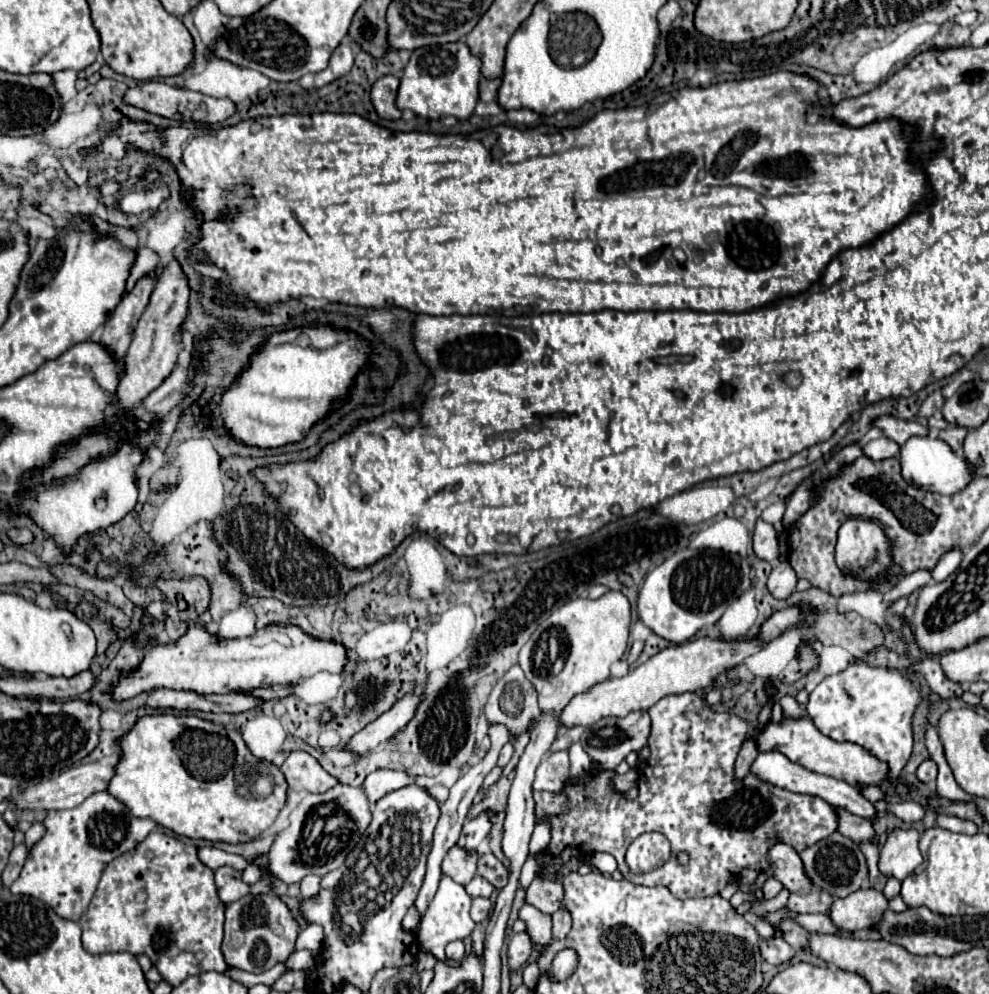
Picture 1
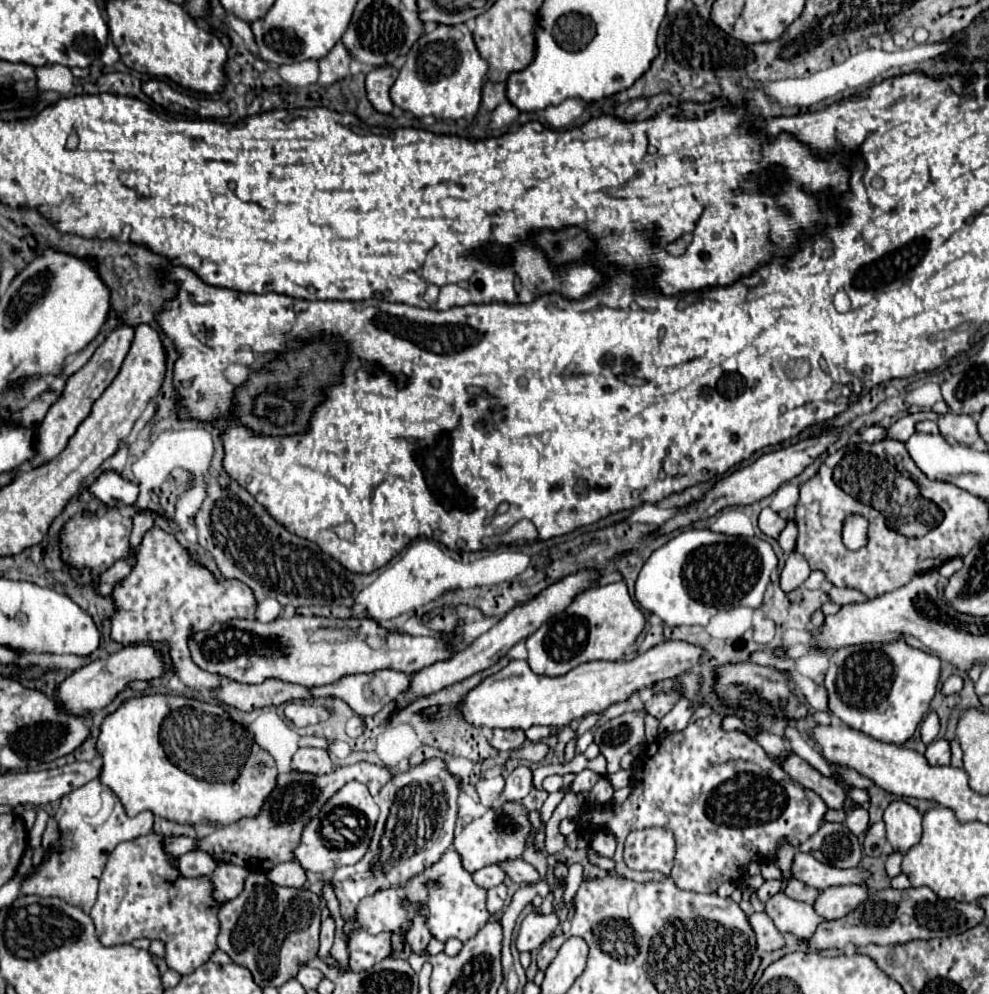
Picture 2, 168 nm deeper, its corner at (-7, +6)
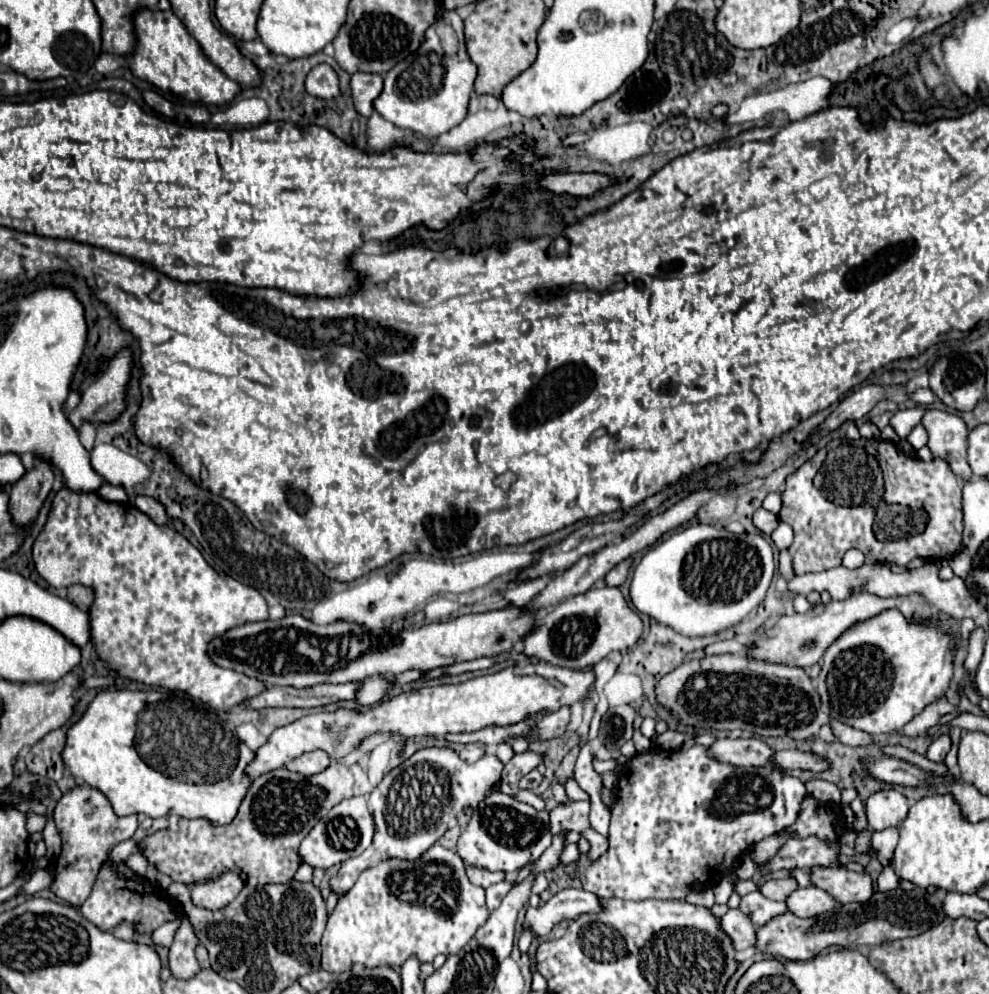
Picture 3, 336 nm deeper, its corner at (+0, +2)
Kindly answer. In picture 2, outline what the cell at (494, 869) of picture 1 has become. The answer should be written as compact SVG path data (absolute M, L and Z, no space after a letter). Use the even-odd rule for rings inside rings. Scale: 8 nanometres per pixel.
M523 859L519 861L505 861L501 865L501 869L515 881L515 883L529 883L529 885L537 885L541 881L541 875L537 873L535 867L531 867L529 863L525 863Z

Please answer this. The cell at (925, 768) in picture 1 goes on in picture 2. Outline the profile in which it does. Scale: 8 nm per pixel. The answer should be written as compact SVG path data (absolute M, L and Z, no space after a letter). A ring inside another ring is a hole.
M935 739L931 745L927 745L925 757L931 765L947 765L951 759L951 749L947 739Z

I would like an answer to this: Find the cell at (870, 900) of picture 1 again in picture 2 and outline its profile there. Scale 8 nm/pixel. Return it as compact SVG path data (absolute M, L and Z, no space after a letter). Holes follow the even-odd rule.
M865 885L827 887L817 895L813 909L823 919L835 919L835 917L843 917L843 913L847 913L847 909L855 909L855 905L859 905L859 901L863 901L863 897L867 897Z

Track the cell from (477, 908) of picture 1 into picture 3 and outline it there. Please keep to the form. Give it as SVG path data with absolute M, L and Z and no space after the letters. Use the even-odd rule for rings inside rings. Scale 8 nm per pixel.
M502 881L502 883L496 883L496 885L490 885L486 889L486 907L492 911L500 905L500 901L506 897L506 893L512 889L512 883L508 881Z

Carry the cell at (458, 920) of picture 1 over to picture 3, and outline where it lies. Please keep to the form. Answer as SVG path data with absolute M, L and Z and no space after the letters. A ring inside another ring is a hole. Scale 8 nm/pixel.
M434 845L416 863L388 859L372 869L366 869L354 887L342 899L338 899L338 905L328 917L326 931L322 935L322 969L330 973L342 973L356 963L366 967L400 967L410 955L418 955L422 963L432 961L438 953L452 955L474 937L476 929L486 923L488 915L490 913L484 905L484 889L468 881L464 863L456 851Z

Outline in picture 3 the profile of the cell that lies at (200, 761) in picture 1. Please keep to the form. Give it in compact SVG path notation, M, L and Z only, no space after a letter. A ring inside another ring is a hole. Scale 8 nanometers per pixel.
M102 691L90 703L88 711L78 723L68 729L68 741L62 759L74 777L90 787L102 791L114 807L116 815L148 815L152 819L170 813L184 819L208 819L214 825L228 825L234 821L244 793L252 779L244 773L252 761L254 751L238 737L226 743L222 719L214 709L196 703L186 693L170 691Z

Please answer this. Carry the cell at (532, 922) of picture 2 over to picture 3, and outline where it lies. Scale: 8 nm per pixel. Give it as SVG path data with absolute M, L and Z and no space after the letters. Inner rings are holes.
M564 889L556 893L548 903L540 907L528 907L524 927L532 931L534 937L544 937L552 931L554 925L558 925L564 919L576 919L584 913L598 913L600 903L594 893L588 893L584 889Z

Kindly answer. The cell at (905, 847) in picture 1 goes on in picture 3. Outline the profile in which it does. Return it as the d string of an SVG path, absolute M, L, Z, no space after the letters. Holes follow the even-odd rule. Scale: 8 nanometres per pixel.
M882 789L874 793L866 801L866 817L870 829L888 829L888 827L898 827L898 823L908 817L908 799L896 791L896 789Z

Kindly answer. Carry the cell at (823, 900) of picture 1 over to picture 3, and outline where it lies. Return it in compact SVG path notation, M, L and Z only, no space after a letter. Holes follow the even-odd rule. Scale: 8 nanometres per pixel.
M786 877L786 879L772 879L768 883L764 883L760 887L760 891L774 901L786 901L788 893L792 893L792 889L798 889L798 881L794 877Z

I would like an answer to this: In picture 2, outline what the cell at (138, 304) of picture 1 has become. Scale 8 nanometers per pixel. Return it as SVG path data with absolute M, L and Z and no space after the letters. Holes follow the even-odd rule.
M121 325L121 327L113 329L113 333L97 347L93 357L89 359L89 363L67 379L63 393L49 407L43 423L37 429L37 435L39 435L37 437L37 453L35 453L33 461L31 461L31 467L41 467L41 465L49 463L51 459L55 459L65 449L67 441L71 439L71 435L79 427L79 421L83 421L83 417L87 417L87 413L91 411L93 401L97 397L101 397L101 393L107 389L107 385L119 373L119 365L123 363L123 357L127 355L127 349L131 347L131 341L133 341L133 327Z

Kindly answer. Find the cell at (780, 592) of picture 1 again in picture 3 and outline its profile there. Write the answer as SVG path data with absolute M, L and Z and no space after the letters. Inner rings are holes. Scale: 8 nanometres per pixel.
M780 551L780 565L778 565L780 577L784 577L786 581L790 581L794 577L794 569L792 569L792 557L788 551Z

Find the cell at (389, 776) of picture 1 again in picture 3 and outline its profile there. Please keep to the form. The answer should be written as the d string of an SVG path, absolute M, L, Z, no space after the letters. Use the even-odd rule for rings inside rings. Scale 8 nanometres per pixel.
M330 763L328 769L324 769L318 775L310 775L310 777L292 773L286 767L282 767L282 769L264 773L252 781L252 785L240 805L240 811L232 823L216 827L206 819L180 819L178 833L164 829L164 831L158 831L158 833L142 839L140 845L142 845L148 861L152 865L156 865L160 873L166 873L172 877L172 881L180 881L186 885L192 885L200 879L214 879L224 871L238 871L246 885L288 883L302 863L302 859L298 855L298 845L310 833L310 829L318 823L318 819L322 819L342 799L354 797L354 795L368 795L372 789L374 787L368 781L366 771L356 763L350 767Z

